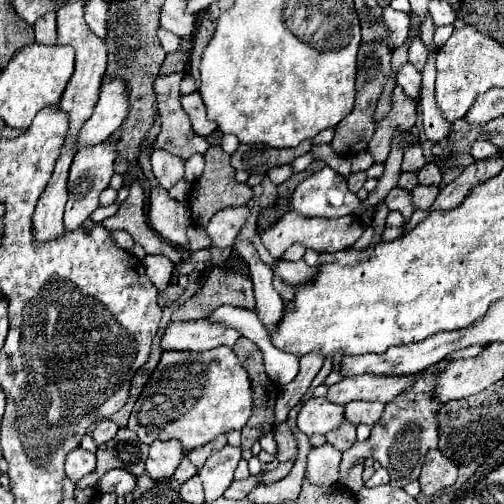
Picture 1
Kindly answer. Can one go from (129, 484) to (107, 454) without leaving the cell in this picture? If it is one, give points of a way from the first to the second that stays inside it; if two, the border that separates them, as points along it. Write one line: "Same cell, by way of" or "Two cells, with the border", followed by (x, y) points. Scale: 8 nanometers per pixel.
Two cells, with the border (93, 488), (96, 487), (97, 482), (107, 472), (110, 472), (114, 469), (124, 469), (124, 471), (130, 472), (133, 476), (137, 477)

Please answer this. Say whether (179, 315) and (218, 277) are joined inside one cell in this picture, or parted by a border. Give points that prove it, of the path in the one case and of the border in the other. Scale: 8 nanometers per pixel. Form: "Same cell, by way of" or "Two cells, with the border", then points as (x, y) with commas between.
Same cell, by way of (202, 298)

